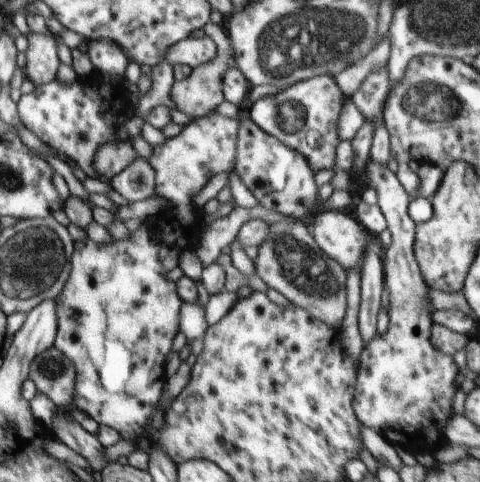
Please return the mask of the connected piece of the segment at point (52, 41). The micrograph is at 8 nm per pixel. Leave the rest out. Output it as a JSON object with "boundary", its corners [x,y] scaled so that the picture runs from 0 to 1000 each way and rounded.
{"boundary":[[[102,62],[94,68],[63,66],[58,100],[52,108],[56,131],[50,154],[75,176],[100,174],[117,166],[125,137],[117,77]]]}

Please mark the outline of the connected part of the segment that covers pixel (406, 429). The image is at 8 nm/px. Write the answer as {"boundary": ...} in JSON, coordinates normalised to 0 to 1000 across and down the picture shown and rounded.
{"boundary":[[[773,330],[763,340],[758,380],[758,388],[771,388],[783,396],[785,425],[800,442],[806,475],[815,481],[815,504],[804,515],[798,535],[802,598],[810,610],[806,647],[810,674],[800,693],[783,693],[754,724],[733,842],[752,880],[785,896],[817,925],[838,927],[860,944],[875,944],[881,932],[890,932],[894,942],[904,946],[910,929],[929,915],[925,892],[946,863],[942,830],[946,830],[950,811],[958,807],[950,801],[950,780],[963,768],[952,759],[942,737],[910,728],[898,707],[898,680],[904,672],[898,656],[902,639],[894,616],[894,593],[879,573],[877,556],[865,533],[865,473],[869,465],[850,440],[856,417],[852,402],[833,382],[827,361],[813,355],[806,344],[781,338]]]}

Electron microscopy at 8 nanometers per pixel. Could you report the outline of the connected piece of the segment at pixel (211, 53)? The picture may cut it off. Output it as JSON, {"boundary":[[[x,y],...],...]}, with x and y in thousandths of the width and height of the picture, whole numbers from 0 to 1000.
{"boundary":[[[396,75],[346,102],[344,124],[358,137],[381,133],[408,141],[452,118],[452,95],[446,83],[429,75]]]}

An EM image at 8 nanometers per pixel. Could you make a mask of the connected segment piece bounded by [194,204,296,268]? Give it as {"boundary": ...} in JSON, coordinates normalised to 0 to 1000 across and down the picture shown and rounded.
{"boundary":[[[538,423],[529,432],[490,427],[475,448],[442,459],[431,467],[429,490],[421,490],[421,506],[406,510],[408,525],[421,544],[421,554],[444,548],[460,527],[460,517],[492,502],[494,485],[513,459],[542,454],[552,463],[571,459],[617,459],[583,442],[558,436]]]}

